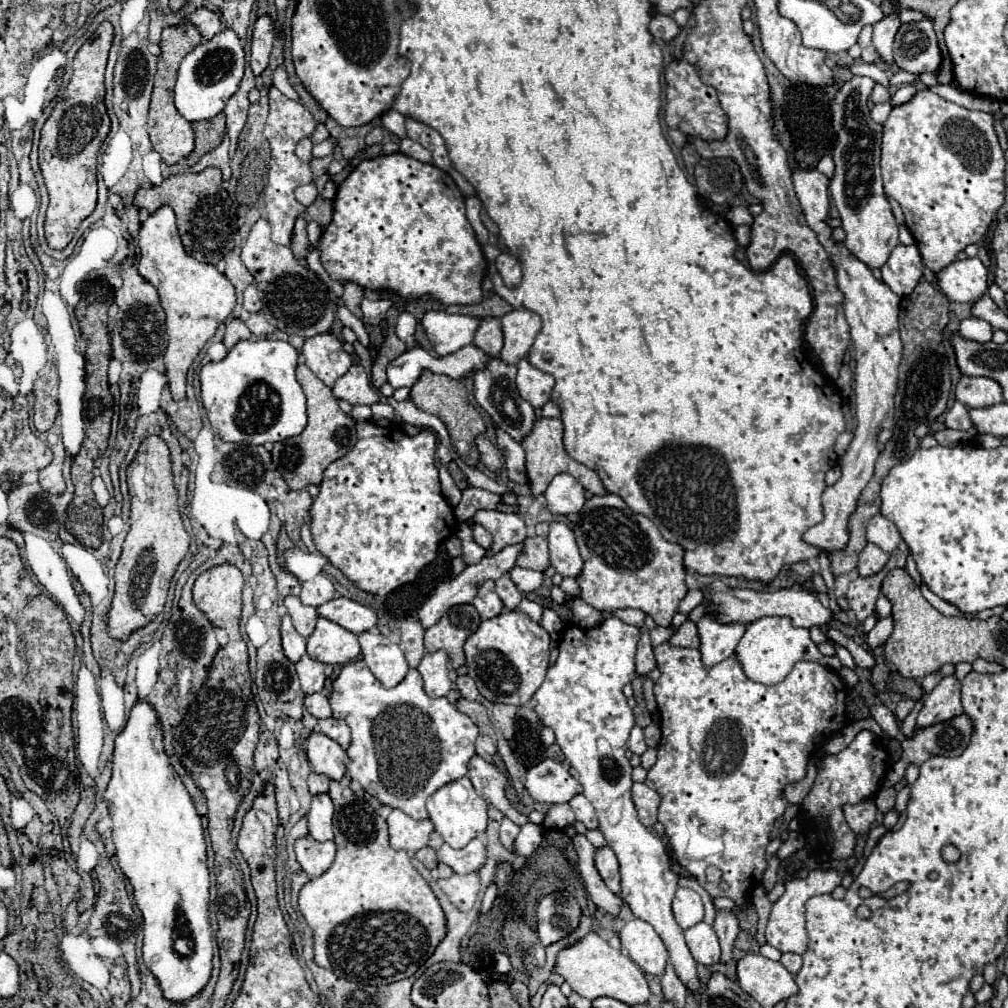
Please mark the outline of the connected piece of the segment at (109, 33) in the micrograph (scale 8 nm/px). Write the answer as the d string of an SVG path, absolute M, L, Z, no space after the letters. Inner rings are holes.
M101 23L95 35L83 43L73 59L73 77L65 97L57 99L53 113L41 129L39 167L49 191L45 215L45 239L51 249L65 249L81 221L93 213L97 203L97 153L109 133L109 115L103 103L103 73L113 41L113 25Z

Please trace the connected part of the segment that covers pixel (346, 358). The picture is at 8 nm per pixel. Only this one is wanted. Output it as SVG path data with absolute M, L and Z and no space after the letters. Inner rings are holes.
M321 333L311 339L305 339L301 353L305 357L305 365L327 385L333 383L347 373L353 359L349 353L341 349L341 339L331 333Z

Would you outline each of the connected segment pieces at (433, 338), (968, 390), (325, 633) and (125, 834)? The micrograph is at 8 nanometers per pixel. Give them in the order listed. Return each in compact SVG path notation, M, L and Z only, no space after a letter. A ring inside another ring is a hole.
M425 311L421 317L421 327L435 351L445 357L473 341L479 319L467 315L449 315L445 311Z
M961 377L955 387L955 397L967 407L991 407L1003 401L1003 391L995 379Z
M319 617L315 631L307 637L307 655L327 665L343 665L357 659L361 653L357 635L341 625Z
M145 701L137 703L129 715L125 729L115 739L113 753L113 777L103 795L111 819L113 819L113 843L117 849L119 867L133 887L133 897L143 913L143 963L155 975L163 997L177 1005L199 995L211 977L211 955L213 955L213 933L209 925L209 869L201 817L185 791L179 775L169 763L163 749L163 731L153 707ZM177 917L185 917L189 927L191 953L181 955L175 949L175 927Z

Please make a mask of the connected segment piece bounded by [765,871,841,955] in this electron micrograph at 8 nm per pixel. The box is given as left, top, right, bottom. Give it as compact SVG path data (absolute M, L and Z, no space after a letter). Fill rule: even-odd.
M811 871L803 881L789 881L785 885L785 893L773 903L769 921L767 921L767 943L777 947L781 953L805 953L807 951L807 931L805 931L805 903L807 899L823 893L831 893L837 885L841 885L841 873L837 871Z

